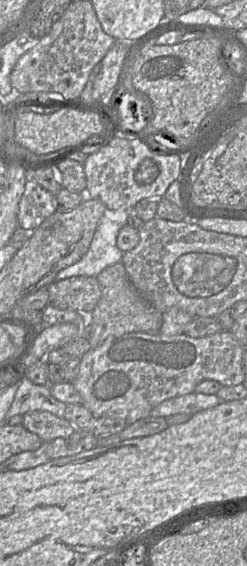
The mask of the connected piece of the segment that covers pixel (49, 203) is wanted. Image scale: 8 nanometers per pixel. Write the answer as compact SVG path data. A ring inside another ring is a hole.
M31 172L30 176L28 177L26 184L25 184L25 190L24 193L20 199L19 203L19 211L18 211L18 225L20 228L24 230L35 230L37 227L41 225L41 223L46 220L48 217L50 217L52 214L54 214L57 211L57 201L55 199L55 195L44 189L42 186L40 186L32 177Z

